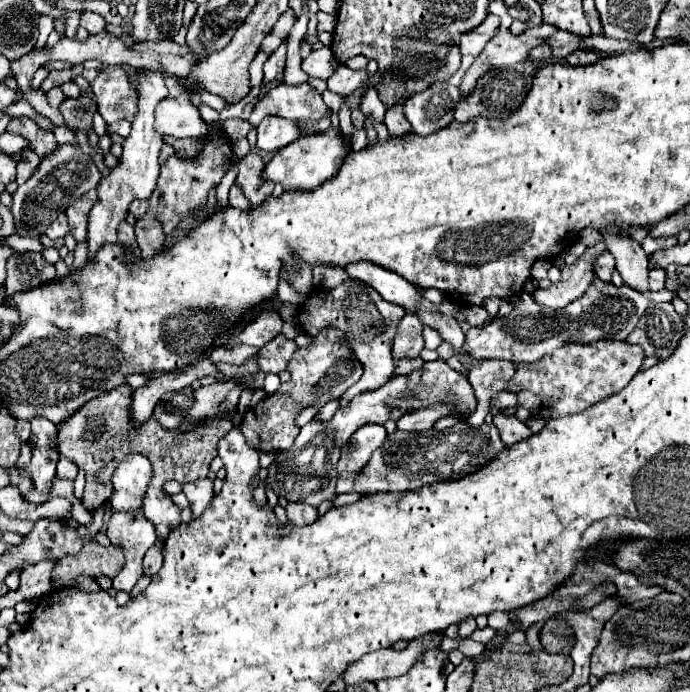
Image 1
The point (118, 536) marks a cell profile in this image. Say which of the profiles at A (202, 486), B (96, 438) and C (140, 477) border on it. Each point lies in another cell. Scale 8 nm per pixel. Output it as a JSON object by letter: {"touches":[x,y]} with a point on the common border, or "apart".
{"A":"apart","B":{"touches":[152,522]},"C":{"touches":[128,510]}}

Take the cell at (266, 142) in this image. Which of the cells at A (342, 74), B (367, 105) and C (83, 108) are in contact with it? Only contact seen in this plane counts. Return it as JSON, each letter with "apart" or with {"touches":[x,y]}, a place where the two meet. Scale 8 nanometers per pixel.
{"A":"apart","B":"apart","C":"apart"}

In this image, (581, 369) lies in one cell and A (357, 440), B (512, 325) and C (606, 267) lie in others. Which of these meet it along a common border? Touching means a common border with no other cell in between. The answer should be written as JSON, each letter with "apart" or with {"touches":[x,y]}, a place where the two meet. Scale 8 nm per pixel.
{"A":"apart","B":{"touches":[570,343]},"C":"apart"}

